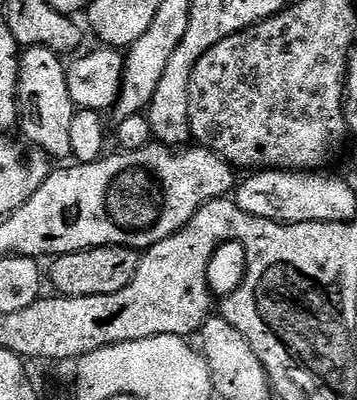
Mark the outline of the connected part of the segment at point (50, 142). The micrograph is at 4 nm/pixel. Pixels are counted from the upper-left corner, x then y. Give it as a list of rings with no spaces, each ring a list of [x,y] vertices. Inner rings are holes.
[[[26,46],[20,52],[21,68],[17,81],[17,122],[22,131],[34,144],[36,150],[42,151],[50,160],[68,160],[72,156],[71,149],[71,117],[75,110],[71,101],[71,93],[67,93],[65,80],[66,64],[61,63],[62,56],[45,46]]]

